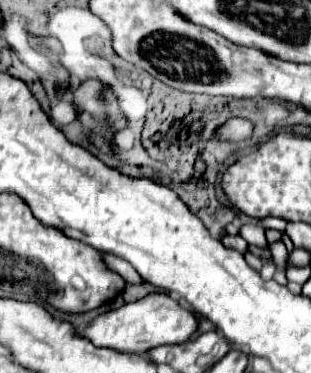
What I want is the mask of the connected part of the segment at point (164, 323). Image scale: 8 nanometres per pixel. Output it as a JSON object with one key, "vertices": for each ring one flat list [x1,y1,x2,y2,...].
{"vertices":[[150,293,140,301,126,303,116,311,108,311,94,317,86,329,77,332,80,337,86,337,98,347,114,349,120,353,146,353,160,345,174,345,190,339,196,327,198,327,196,317,184,307,180,307,180,303,174,301,170,295]]}

